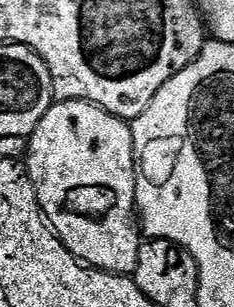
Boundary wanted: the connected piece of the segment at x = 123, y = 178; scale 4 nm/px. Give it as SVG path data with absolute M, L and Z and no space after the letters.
M73 99L53 102L28 139L26 166L48 226L72 256L100 271L131 276L138 265L142 242L136 210L136 158L131 126L93 103Z

